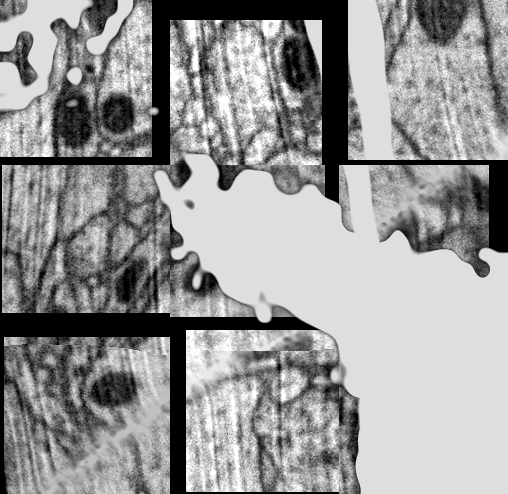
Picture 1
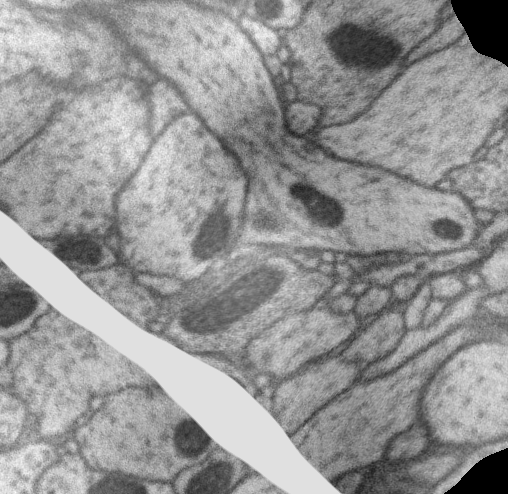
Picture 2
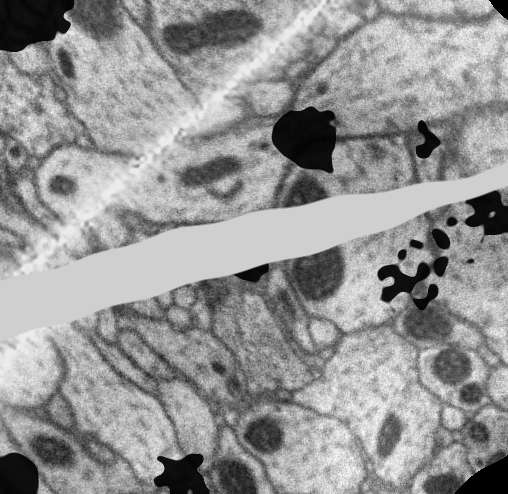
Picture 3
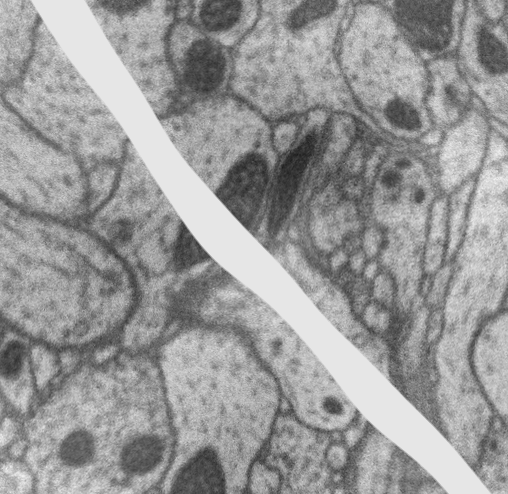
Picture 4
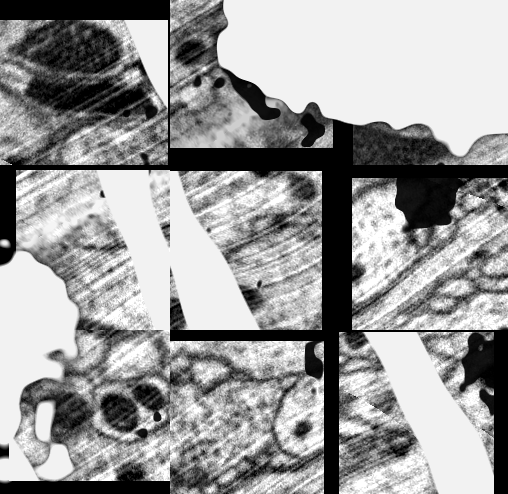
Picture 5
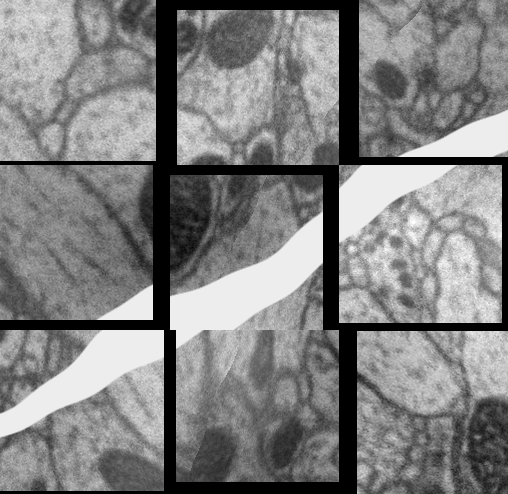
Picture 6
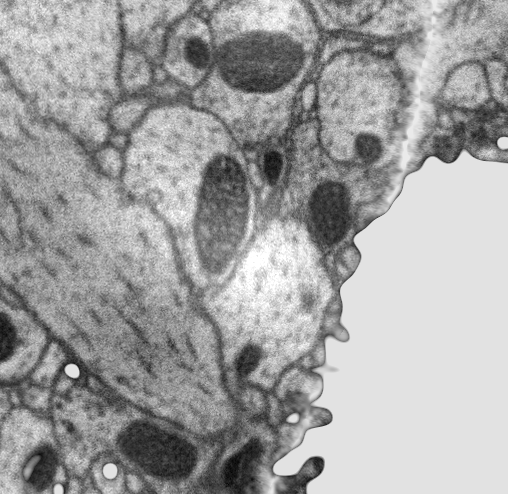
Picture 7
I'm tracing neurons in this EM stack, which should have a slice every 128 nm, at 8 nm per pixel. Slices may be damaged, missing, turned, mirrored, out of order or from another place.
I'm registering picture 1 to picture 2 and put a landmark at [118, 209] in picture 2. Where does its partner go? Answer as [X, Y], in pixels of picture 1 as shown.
[396, 124]

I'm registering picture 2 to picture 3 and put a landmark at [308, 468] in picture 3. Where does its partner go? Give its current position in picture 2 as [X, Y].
[142, 448]

